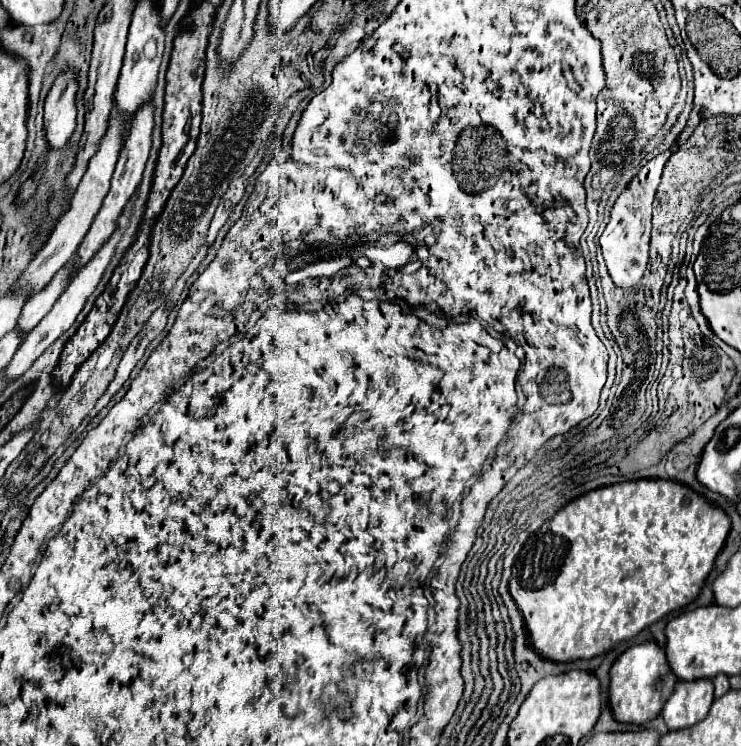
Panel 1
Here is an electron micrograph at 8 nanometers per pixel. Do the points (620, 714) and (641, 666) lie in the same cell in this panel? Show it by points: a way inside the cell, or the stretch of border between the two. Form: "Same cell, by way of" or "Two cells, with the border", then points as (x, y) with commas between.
Same cell, by way of (623, 704), (636, 693)

